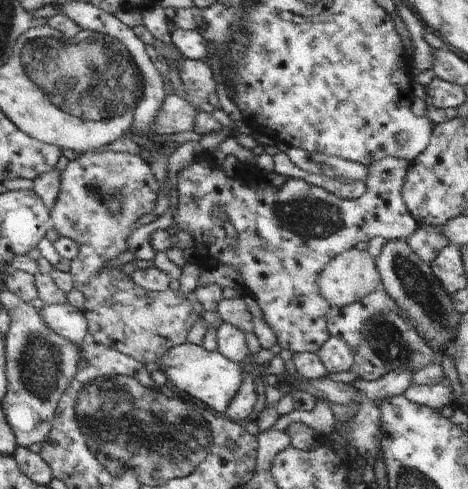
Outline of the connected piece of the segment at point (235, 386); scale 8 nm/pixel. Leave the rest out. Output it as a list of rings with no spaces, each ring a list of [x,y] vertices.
[[[183,344],[169,352],[169,356],[163,360],[163,366],[171,384],[177,384],[181,392],[189,392],[189,396],[197,396],[197,400],[203,400],[209,408],[213,408],[213,412],[221,412],[221,416],[229,414],[229,404],[241,392],[241,388],[245,388],[247,374],[243,372],[241,362],[231,360],[219,350],[207,352],[203,346]]]

